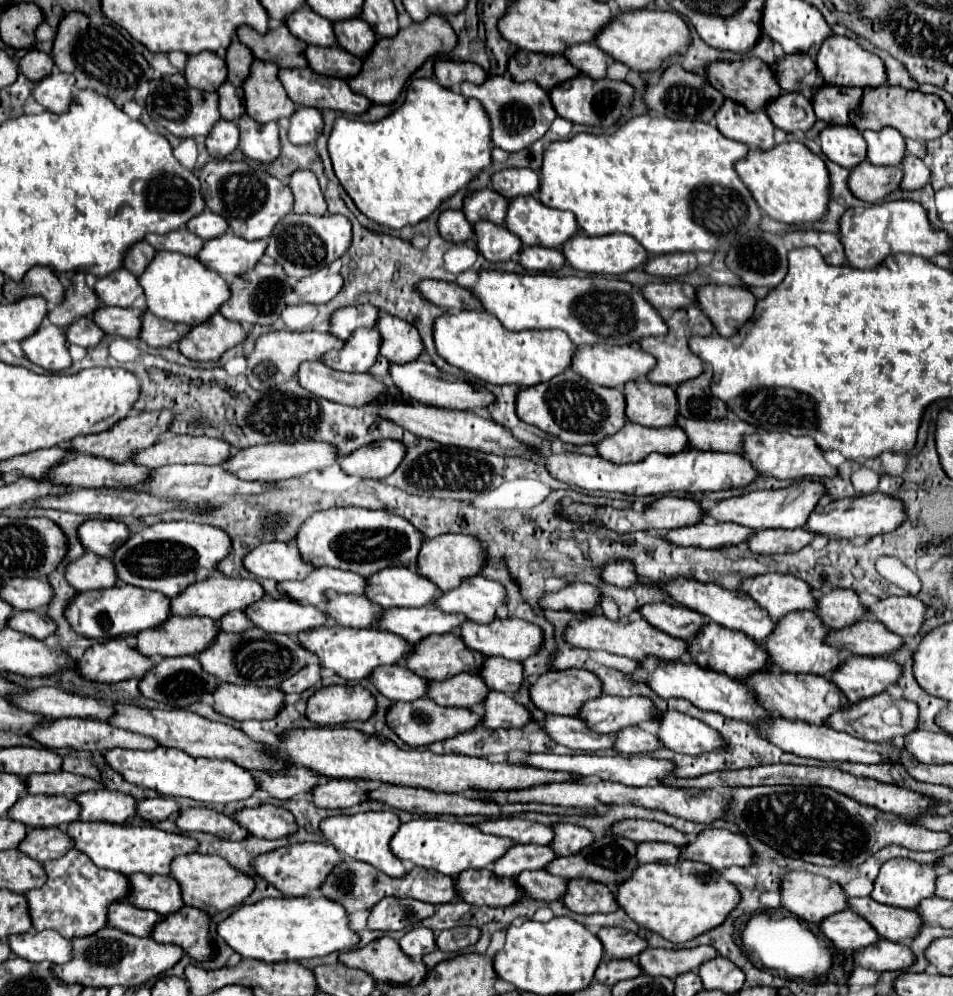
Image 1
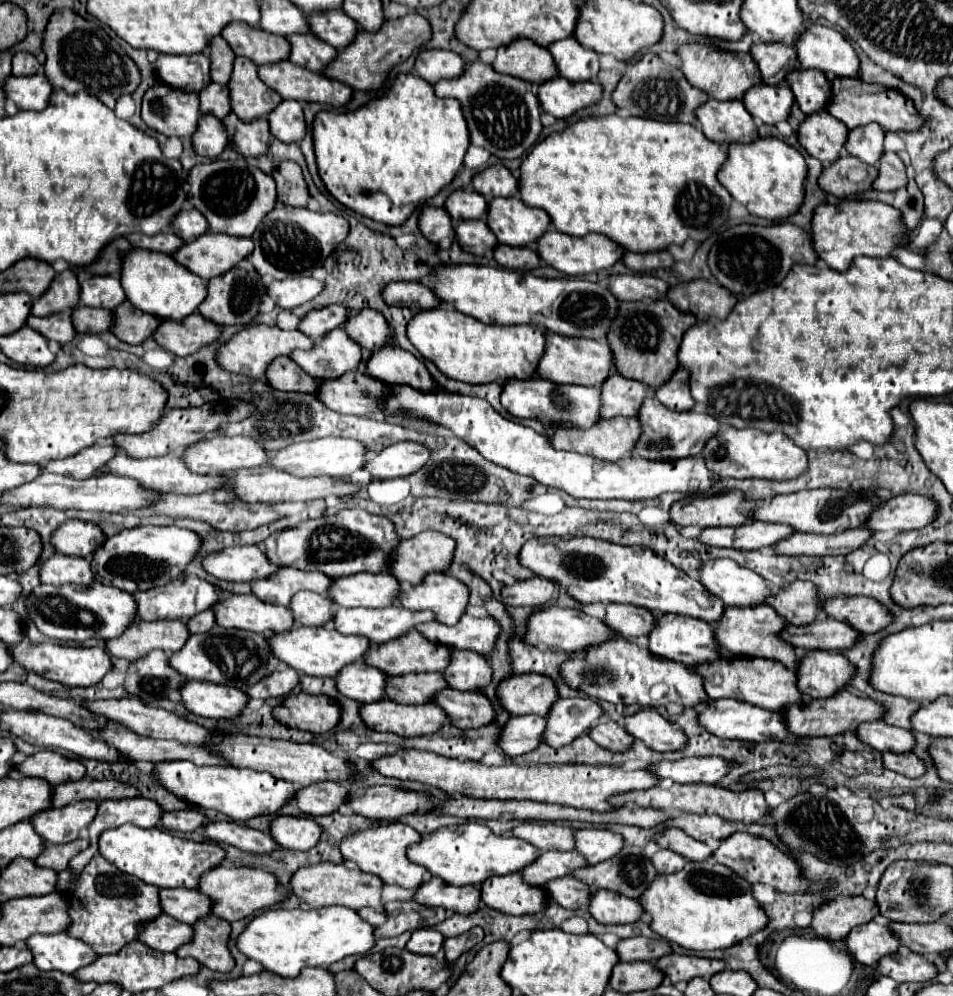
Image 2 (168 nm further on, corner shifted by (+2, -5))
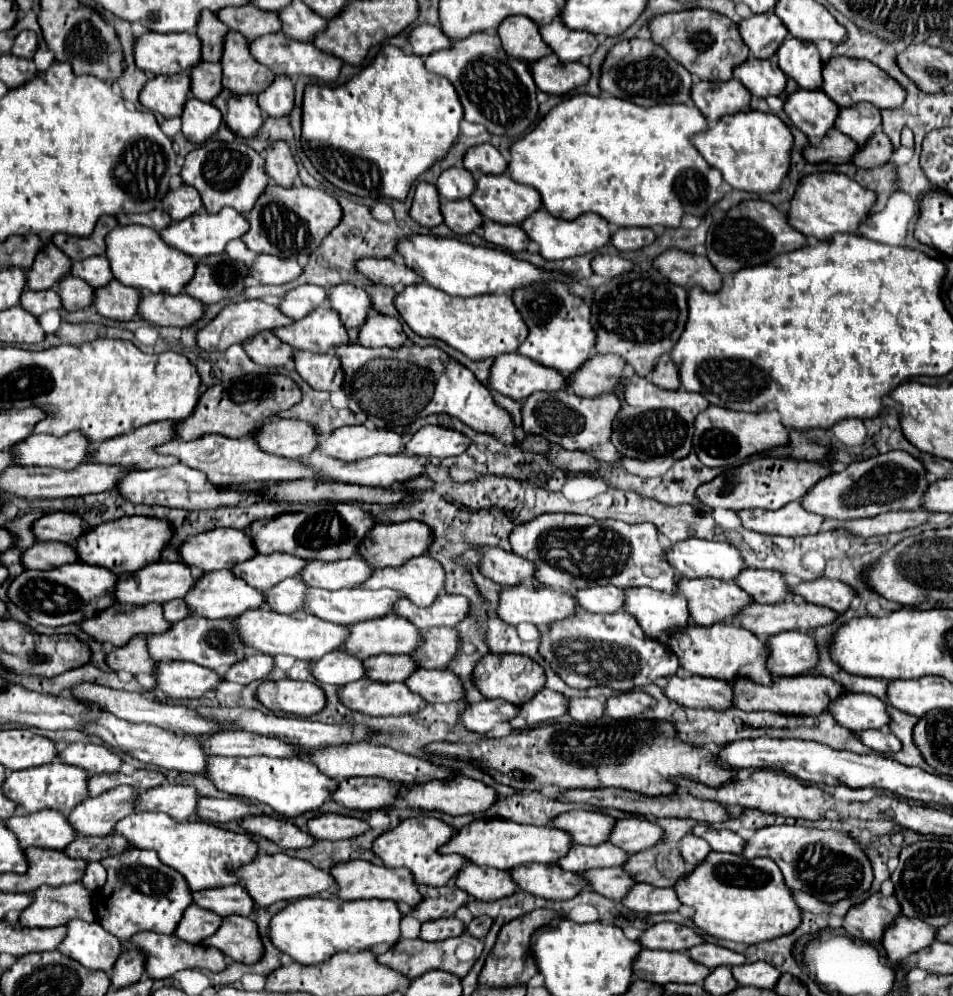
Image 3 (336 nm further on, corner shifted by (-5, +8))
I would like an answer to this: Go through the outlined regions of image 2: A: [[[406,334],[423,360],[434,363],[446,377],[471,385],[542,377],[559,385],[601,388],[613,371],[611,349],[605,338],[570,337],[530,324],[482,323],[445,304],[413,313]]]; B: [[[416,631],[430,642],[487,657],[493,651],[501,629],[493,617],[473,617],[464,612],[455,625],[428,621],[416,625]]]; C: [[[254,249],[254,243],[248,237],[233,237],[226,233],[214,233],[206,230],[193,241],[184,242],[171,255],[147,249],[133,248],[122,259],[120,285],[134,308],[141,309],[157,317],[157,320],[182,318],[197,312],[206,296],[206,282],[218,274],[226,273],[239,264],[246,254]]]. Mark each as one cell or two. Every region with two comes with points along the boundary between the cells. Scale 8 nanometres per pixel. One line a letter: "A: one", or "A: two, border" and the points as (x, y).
A: two, border (541, 328), (544, 343), (535, 365), (537, 376)
B: one
C: two, border (171, 255), (174, 261), (197, 274), (205, 282)

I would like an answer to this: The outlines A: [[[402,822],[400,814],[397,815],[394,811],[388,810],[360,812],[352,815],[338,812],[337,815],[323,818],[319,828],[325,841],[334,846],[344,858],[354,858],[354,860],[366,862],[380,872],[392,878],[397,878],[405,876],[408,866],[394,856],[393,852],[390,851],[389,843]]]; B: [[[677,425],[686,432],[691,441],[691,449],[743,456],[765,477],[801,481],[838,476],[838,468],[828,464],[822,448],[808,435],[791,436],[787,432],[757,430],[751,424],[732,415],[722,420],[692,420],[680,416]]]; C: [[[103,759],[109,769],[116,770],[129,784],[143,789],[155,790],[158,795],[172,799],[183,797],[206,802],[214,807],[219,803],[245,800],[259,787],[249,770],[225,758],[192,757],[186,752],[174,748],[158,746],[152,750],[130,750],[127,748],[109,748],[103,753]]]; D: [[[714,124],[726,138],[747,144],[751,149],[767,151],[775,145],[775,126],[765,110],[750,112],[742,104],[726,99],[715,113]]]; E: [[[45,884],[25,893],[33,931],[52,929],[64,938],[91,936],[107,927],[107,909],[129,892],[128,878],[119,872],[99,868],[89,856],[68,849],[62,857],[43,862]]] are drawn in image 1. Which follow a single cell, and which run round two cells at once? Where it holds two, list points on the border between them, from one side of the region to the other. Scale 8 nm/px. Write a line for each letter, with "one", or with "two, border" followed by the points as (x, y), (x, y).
A: one
B: two, border (758, 430), (750, 434), (743, 441), (743, 456)
C: one
D: one
E: one

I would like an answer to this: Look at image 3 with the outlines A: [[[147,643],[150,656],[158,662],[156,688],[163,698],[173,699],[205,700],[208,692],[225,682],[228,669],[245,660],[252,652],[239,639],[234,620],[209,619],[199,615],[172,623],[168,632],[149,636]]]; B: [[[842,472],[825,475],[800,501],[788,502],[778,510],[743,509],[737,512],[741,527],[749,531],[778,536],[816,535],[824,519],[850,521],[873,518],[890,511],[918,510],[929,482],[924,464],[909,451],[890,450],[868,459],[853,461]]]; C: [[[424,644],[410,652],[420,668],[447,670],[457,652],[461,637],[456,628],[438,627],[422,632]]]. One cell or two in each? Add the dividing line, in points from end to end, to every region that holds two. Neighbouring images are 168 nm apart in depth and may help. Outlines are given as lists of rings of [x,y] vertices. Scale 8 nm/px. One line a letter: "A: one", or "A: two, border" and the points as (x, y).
A: two, border (158, 663), (172, 661), (199, 663), (204, 667), (210, 667), (223, 677)
B: two, border (800, 501), (808, 511), (817, 513), (824, 518)
C: one

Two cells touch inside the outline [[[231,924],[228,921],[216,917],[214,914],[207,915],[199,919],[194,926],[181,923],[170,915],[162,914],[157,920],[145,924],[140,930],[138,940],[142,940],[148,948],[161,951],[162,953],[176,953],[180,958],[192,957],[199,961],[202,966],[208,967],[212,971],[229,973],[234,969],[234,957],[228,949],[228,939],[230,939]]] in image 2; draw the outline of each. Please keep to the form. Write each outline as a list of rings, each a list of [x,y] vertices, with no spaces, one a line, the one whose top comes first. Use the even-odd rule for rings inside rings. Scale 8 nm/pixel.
[[[162,914],[157,920],[141,928],[138,940],[142,940],[150,949],[162,953],[175,953],[185,945],[191,944],[194,936],[194,926]]]
[[[214,914],[199,919],[194,925],[195,936],[193,942],[175,951],[176,955],[180,958],[192,957],[199,961],[202,966],[208,967],[212,971],[228,974],[235,966],[234,957],[228,949],[228,939],[230,939],[231,933],[230,925],[228,921],[216,917]]]

